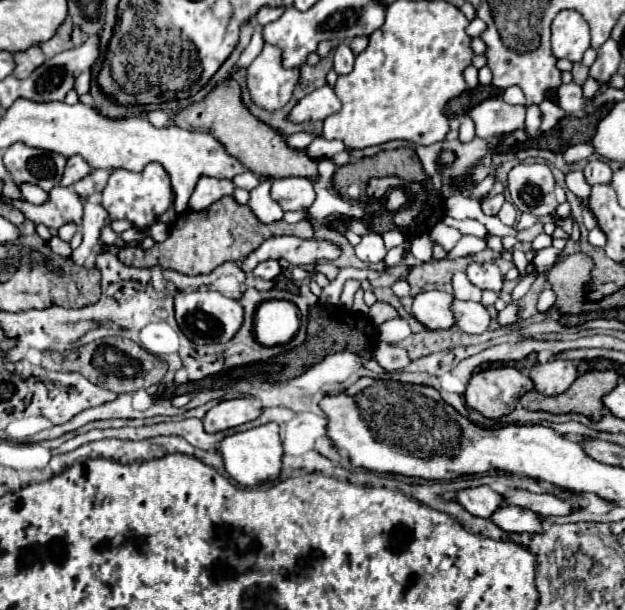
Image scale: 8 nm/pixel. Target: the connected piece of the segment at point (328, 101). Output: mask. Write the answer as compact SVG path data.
M324 85L324 89L316 89L310 95L304 95L288 113L288 121L292 123L308 123L308 121L324 121L328 115L340 109L340 101L334 95L334 89Z

